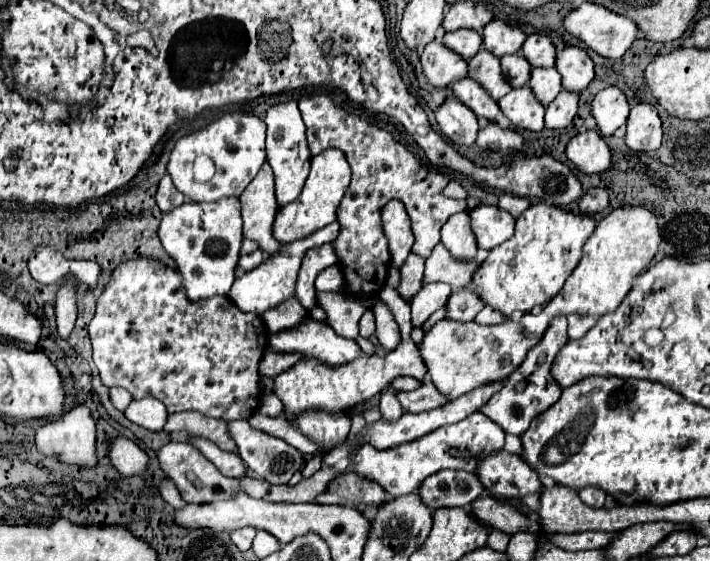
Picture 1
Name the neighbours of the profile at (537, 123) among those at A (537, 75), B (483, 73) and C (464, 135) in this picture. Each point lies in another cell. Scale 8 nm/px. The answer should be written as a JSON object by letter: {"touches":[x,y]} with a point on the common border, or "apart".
{"A":{"touches":[535,96]},"B":{"touches":[505,95]},"C":"apart"}

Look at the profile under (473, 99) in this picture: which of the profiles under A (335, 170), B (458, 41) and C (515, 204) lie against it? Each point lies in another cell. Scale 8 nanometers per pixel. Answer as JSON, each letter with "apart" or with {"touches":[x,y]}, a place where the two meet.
{"A":"apart","B":"apart","C":"apart"}

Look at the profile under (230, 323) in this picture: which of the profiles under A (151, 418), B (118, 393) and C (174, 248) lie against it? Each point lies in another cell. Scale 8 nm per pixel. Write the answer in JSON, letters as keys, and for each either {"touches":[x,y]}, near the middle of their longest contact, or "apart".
{"A":{"touches":[155,398]},"B":{"touches":[123,388]},"C":{"touches":[187,293]}}

